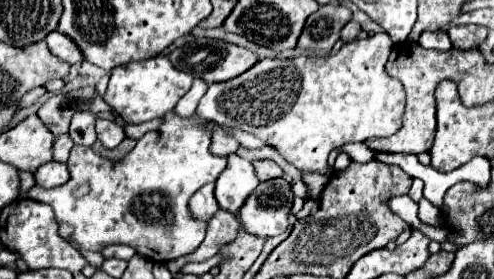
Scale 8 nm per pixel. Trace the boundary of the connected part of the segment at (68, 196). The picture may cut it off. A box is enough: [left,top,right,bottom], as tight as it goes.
[28,111,226,263]

